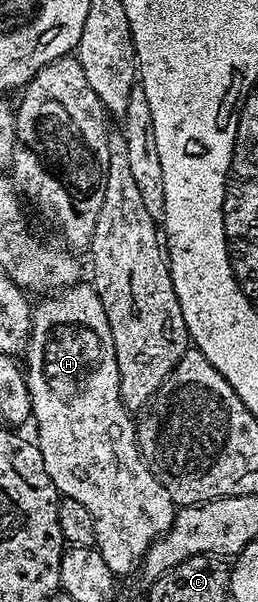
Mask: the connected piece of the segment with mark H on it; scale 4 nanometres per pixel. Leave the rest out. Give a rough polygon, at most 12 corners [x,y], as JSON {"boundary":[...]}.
{"boundary":[[95,285],[41,297],[22,354],[56,489],[128,574],[177,507],[120,398]]}

